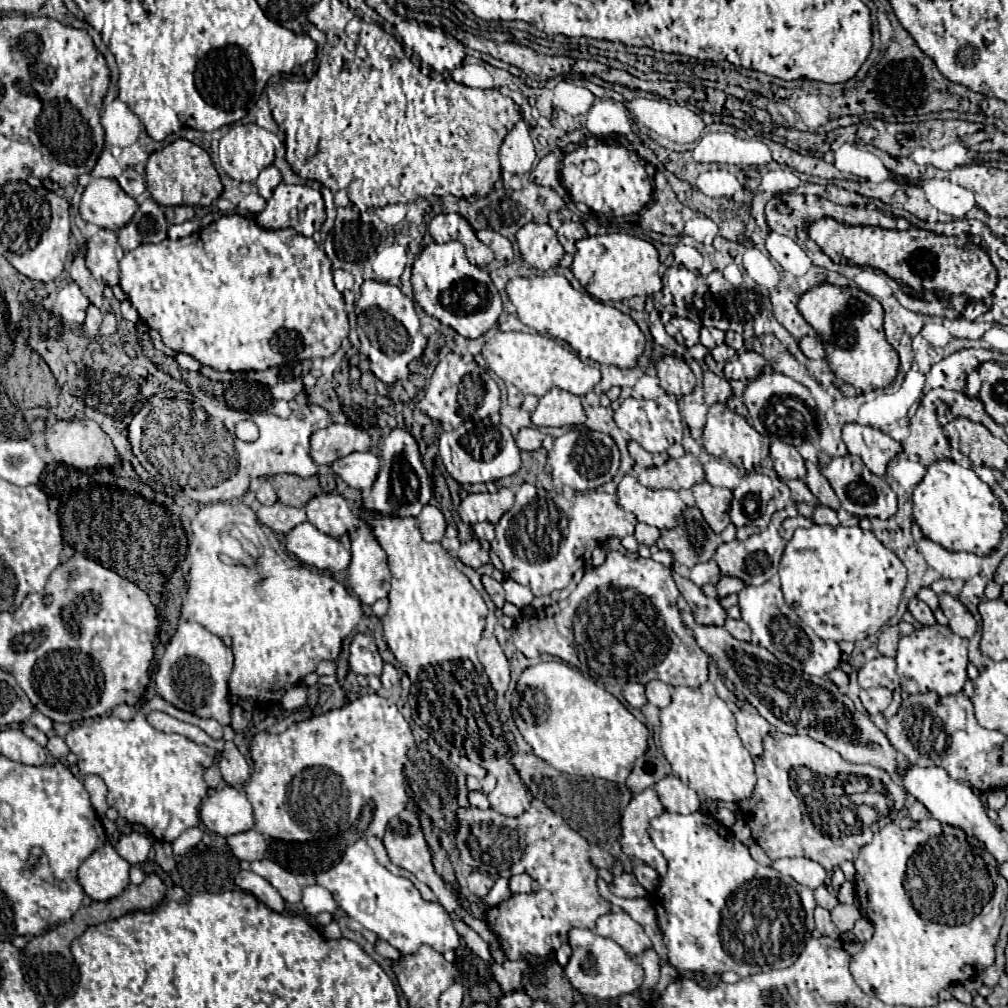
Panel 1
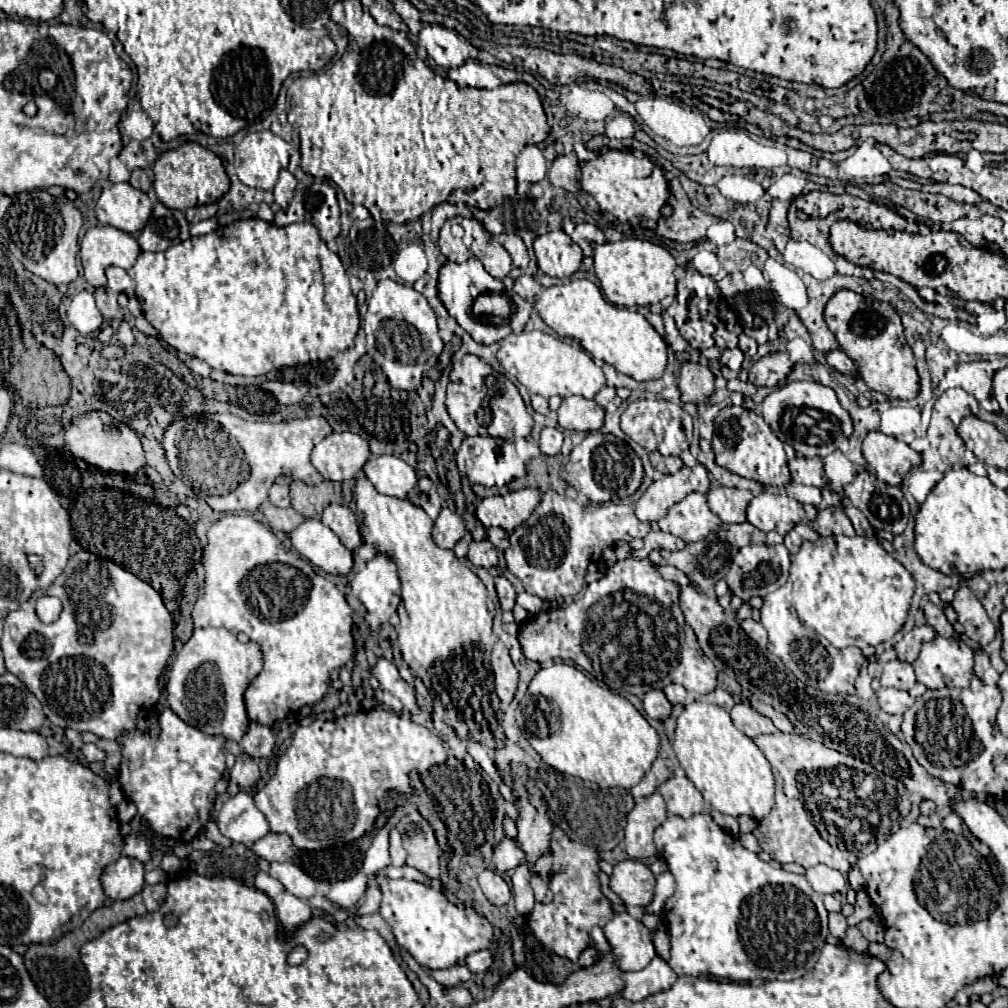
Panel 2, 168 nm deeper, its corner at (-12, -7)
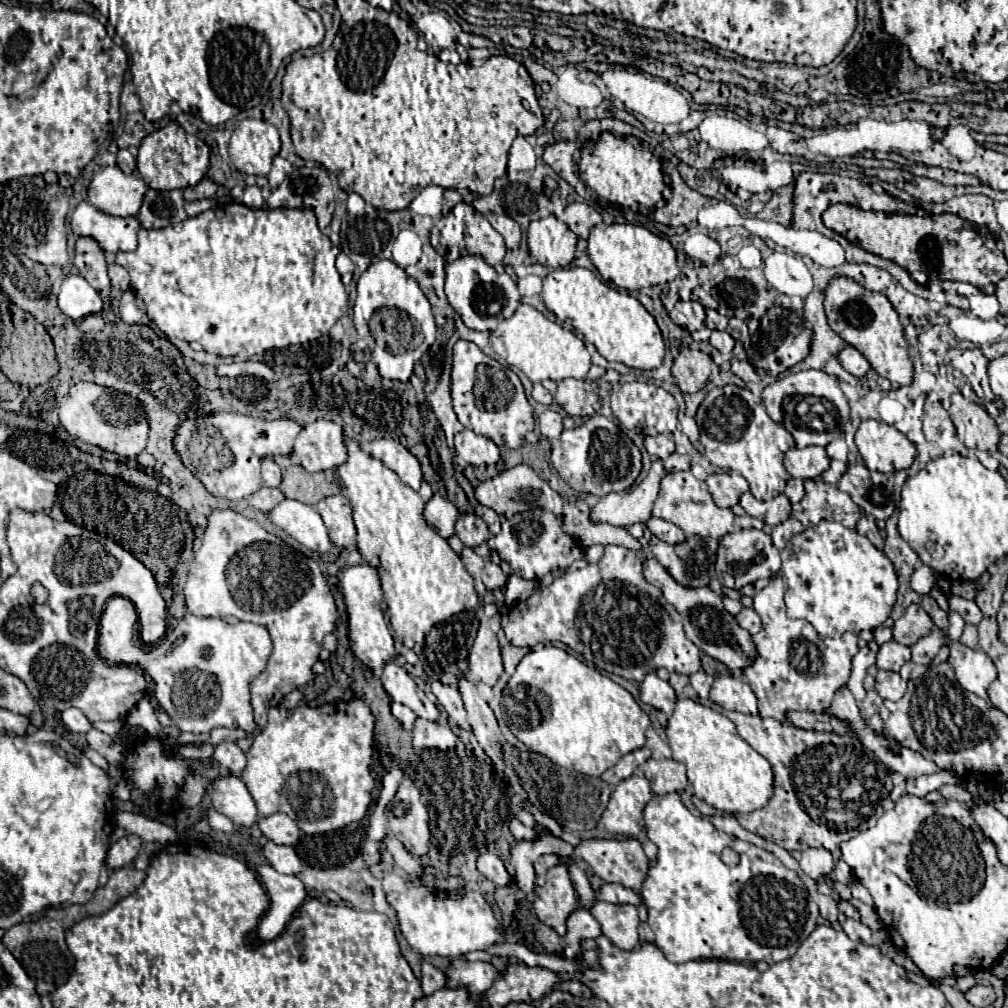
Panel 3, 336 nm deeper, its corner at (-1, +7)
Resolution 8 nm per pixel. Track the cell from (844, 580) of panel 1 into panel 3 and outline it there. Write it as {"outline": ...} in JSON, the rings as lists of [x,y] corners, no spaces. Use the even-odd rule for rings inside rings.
{"outline":[[[821,521],[797,533],[781,551],[781,561],[787,617],[809,621],[821,637],[875,629],[891,615],[897,595],[897,577],[891,561],[867,537],[841,523]]]}

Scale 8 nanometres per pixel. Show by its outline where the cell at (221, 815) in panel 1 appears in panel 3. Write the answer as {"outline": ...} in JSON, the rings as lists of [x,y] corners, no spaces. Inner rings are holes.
{"outline":[[[225,775],[213,781],[209,797],[213,809],[227,815],[237,827],[251,827],[259,819],[255,801],[237,775]]]}

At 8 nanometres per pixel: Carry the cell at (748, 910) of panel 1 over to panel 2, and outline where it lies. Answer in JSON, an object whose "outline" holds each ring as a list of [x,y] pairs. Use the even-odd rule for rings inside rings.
{"outline":[[[708,813],[692,815],[688,819],[678,817],[678,815],[668,815],[668,819],[656,829],[654,843],[656,843],[658,853],[668,863],[668,869],[676,877],[676,891],[664,905],[664,917],[666,923],[668,923],[668,935],[670,935],[670,943],[672,943],[670,967],[678,975],[696,975],[696,977],[698,975],[708,975],[708,977],[728,979],[728,981],[736,981],[736,983],[750,981],[750,979],[798,979],[798,977],[802,977],[804,973],[808,973],[816,965],[816,961],[820,957],[820,951],[822,951],[822,945],[826,943],[826,937],[828,937],[828,911],[824,909],[822,895],[818,895],[808,885],[804,875],[788,873],[784,869],[772,869],[756,853],[750,853],[748,849],[744,849],[730,833],[726,833],[722,827],[718,827]]]}

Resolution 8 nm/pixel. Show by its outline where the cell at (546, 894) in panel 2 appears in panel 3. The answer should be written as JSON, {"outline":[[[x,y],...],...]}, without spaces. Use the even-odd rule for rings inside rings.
{"outline":[[[554,854],[542,855],[534,862],[534,869],[536,873],[535,885],[543,886],[546,882],[547,871],[560,864],[560,858]]]}

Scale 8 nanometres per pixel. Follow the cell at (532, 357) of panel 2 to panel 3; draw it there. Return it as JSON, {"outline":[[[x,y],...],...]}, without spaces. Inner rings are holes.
{"outline":[[[521,303],[509,319],[499,323],[499,327],[491,333],[491,347],[511,367],[521,369],[533,383],[545,379],[563,381],[567,377],[585,379],[591,367],[591,355],[585,349],[585,343],[573,331],[549,321],[541,311],[527,303]]]}

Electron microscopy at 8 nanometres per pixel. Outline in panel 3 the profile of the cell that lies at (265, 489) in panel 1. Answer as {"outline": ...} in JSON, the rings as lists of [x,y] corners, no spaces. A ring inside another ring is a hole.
{"outline":[[[271,457],[261,459],[261,477],[263,477],[263,483],[265,483],[267,487],[277,487],[277,485],[281,483],[279,465],[277,465]]]}

